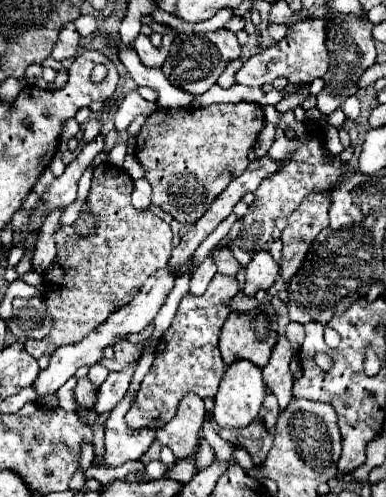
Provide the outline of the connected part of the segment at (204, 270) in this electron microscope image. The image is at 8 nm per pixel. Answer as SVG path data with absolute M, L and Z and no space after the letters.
M209 255L209 257L193 271L193 275L191 275L191 293L193 293L193 295L201 295L201 293L207 289L209 281L213 279L215 273L217 273L215 261L211 261L211 255Z

